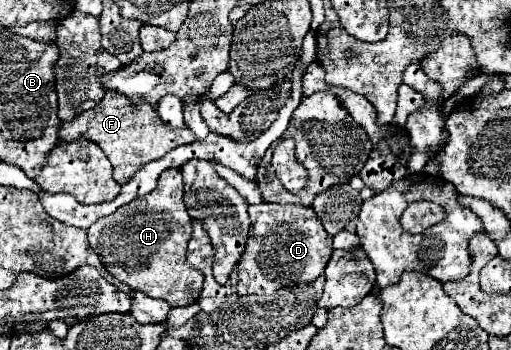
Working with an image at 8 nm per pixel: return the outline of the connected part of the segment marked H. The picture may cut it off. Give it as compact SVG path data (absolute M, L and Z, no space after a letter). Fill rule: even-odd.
M165 169L153 193L133 199L115 213L101 217L87 229L87 237L105 269L131 289L139 289L155 299L165 299L171 307L185 307L199 299L203 275L185 265L191 217L183 203L183 177L179 169Z

